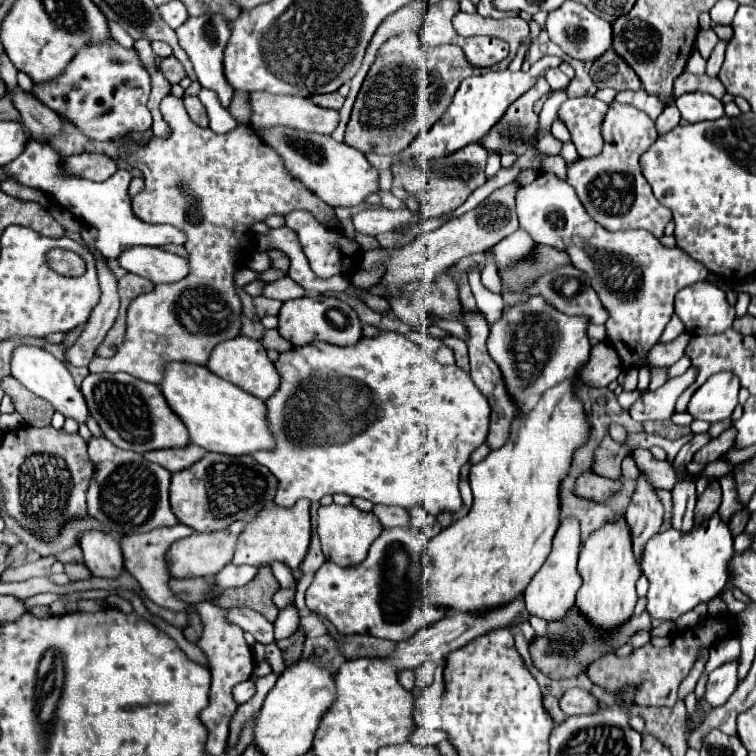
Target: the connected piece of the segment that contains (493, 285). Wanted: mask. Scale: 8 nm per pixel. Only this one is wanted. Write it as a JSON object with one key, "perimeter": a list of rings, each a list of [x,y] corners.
{"perimeter":[[[487,264],[481,272],[481,282],[487,290],[491,290],[493,294],[501,294],[501,280],[499,280],[499,274],[495,270],[493,264]]]}

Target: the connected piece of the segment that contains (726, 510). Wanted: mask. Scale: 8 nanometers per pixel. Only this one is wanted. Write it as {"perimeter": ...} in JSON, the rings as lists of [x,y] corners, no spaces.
{"perimeter":[[[725,474],[721,480],[721,488],[723,488],[723,502],[721,502],[721,508],[719,508],[719,514],[725,522],[729,522],[729,518],[741,510],[743,506],[737,502],[737,494],[735,494],[735,486],[733,486],[733,478],[729,474]]]}

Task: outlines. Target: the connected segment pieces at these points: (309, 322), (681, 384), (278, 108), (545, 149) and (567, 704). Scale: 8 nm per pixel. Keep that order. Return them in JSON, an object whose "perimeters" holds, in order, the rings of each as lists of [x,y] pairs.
{"perimeters":[[[[319,294],[315,298],[301,296],[295,300],[287,300],[283,302],[277,318],[279,318],[279,328],[277,328],[279,334],[285,340],[289,340],[293,346],[305,346],[315,340],[337,344],[337,346],[353,346],[361,338],[361,322],[355,310],[347,302],[335,296]]],[[[683,374],[677,378],[667,380],[661,388],[649,390],[643,394],[633,406],[631,416],[633,420],[645,422],[645,420],[669,420],[675,414],[675,402],[681,396],[681,392],[691,384],[691,376]]],[[[251,92],[251,126],[255,130],[269,128],[269,126],[289,126],[305,132],[317,132],[317,134],[331,134],[339,124],[339,112],[337,110],[325,110],[321,106],[315,106],[309,102],[309,98],[301,96],[277,96],[269,92]]],[[[545,134],[537,144],[537,152],[541,156],[557,156],[561,152],[561,142],[557,142],[551,134]]],[[[571,688],[561,698],[561,710],[567,716],[581,716],[581,714],[595,714],[599,710],[599,700],[581,688]]]]}

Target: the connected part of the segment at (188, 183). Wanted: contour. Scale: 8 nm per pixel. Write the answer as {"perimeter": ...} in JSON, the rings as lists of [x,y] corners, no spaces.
{"perimeter":[[[165,96],[161,102],[161,114],[165,122],[173,128],[169,138],[153,138],[145,148],[131,144],[121,150],[125,160],[139,168],[145,176],[145,188],[133,198],[133,214],[145,222],[169,222],[171,226],[187,234],[185,250],[189,252],[191,272],[177,284],[159,284],[149,294],[137,296],[127,310],[127,334],[123,346],[117,348],[115,356],[101,358],[95,356],[89,364],[89,372],[127,372],[143,382],[161,384],[163,370],[167,362],[197,362],[205,364],[211,350],[229,338],[239,336],[241,330],[241,300],[235,292],[233,276],[237,272],[235,250],[245,254],[253,246],[253,222],[263,222],[269,214],[289,214],[291,210],[305,210],[313,214],[321,224],[335,218],[335,210],[321,202],[313,192],[309,192],[299,180],[285,174],[281,156],[277,156],[269,146],[265,146],[251,126],[239,124],[227,134],[215,134],[211,128],[197,126],[185,106],[183,98]]]}

